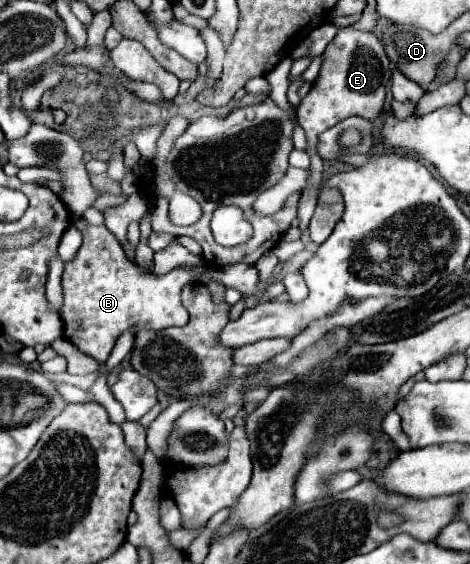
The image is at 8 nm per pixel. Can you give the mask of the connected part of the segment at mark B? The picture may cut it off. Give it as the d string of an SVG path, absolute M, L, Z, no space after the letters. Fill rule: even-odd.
M87 224L83 230L83 244L75 258L65 262L61 278L63 286L63 336L83 354L95 358L99 364L111 354L115 340L127 328L153 328L163 330L169 326L185 326L187 310L181 304L181 288L189 282L197 282L205 266L177 266L169 274L155 276L153 272L141 272L139 266L127 260L119 240L105 228Z

